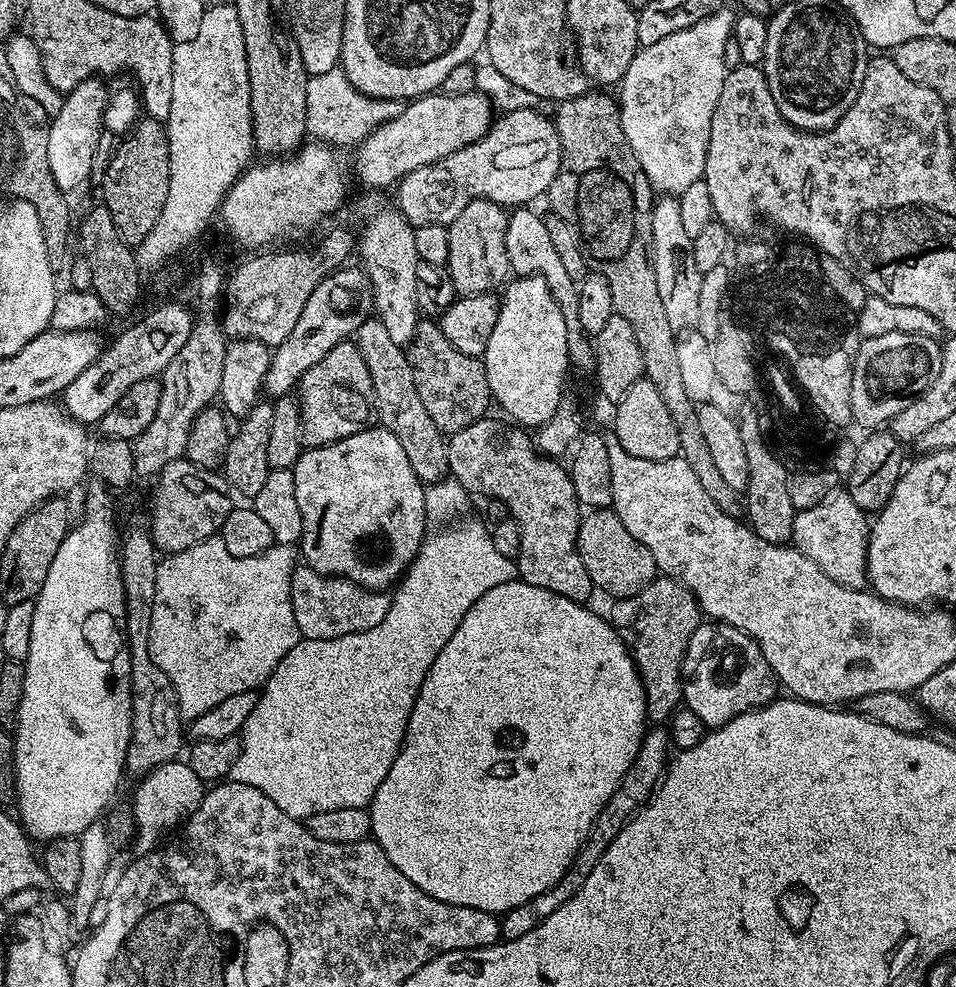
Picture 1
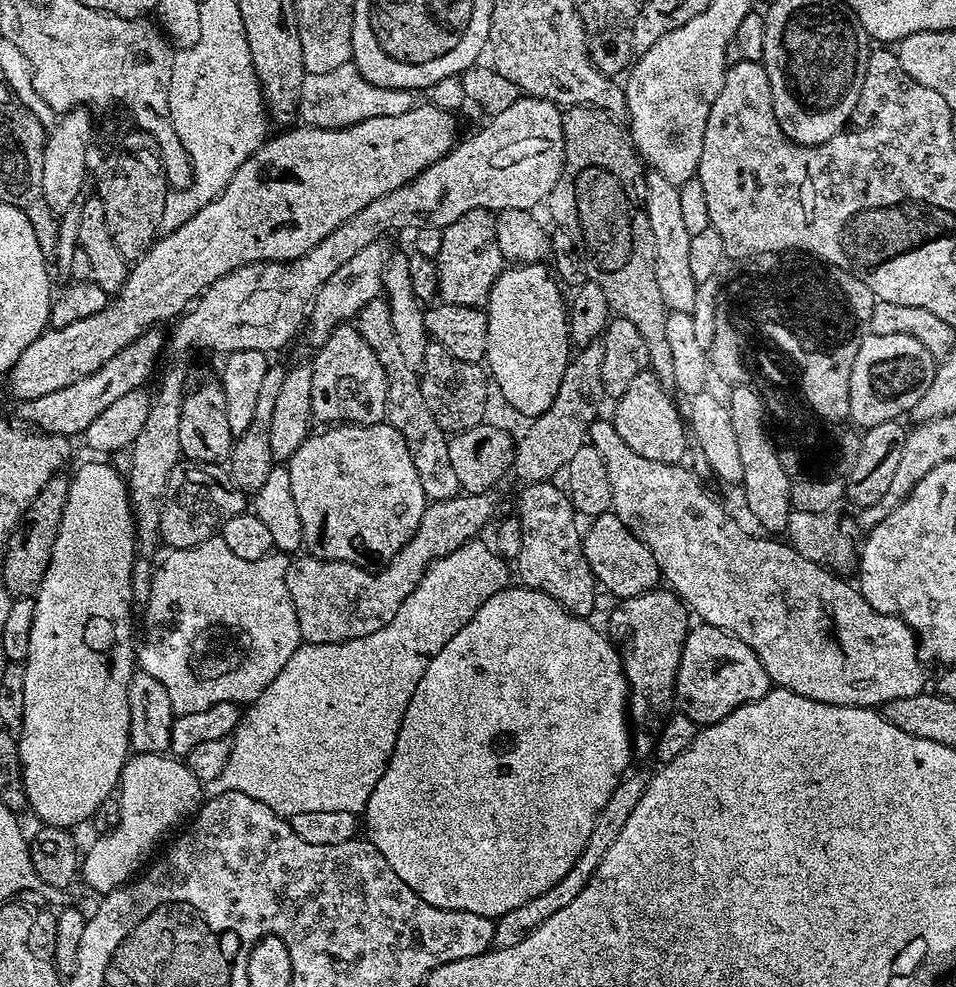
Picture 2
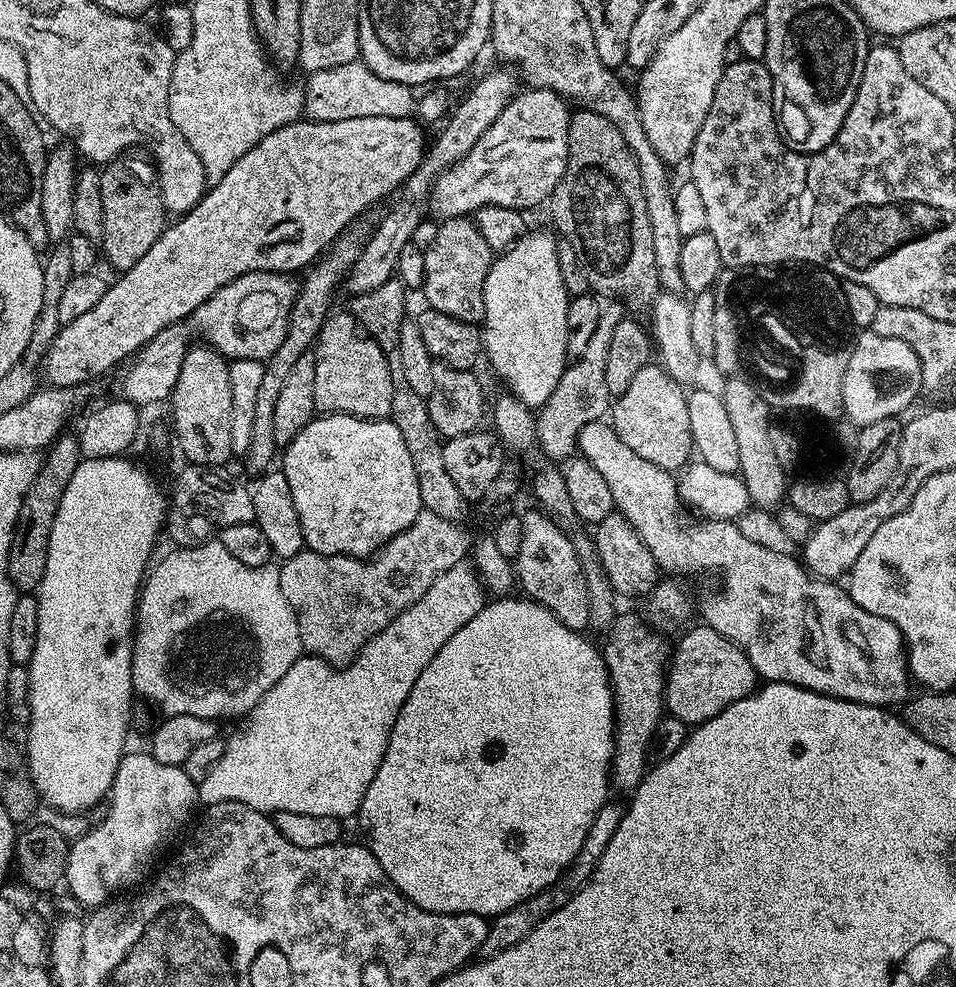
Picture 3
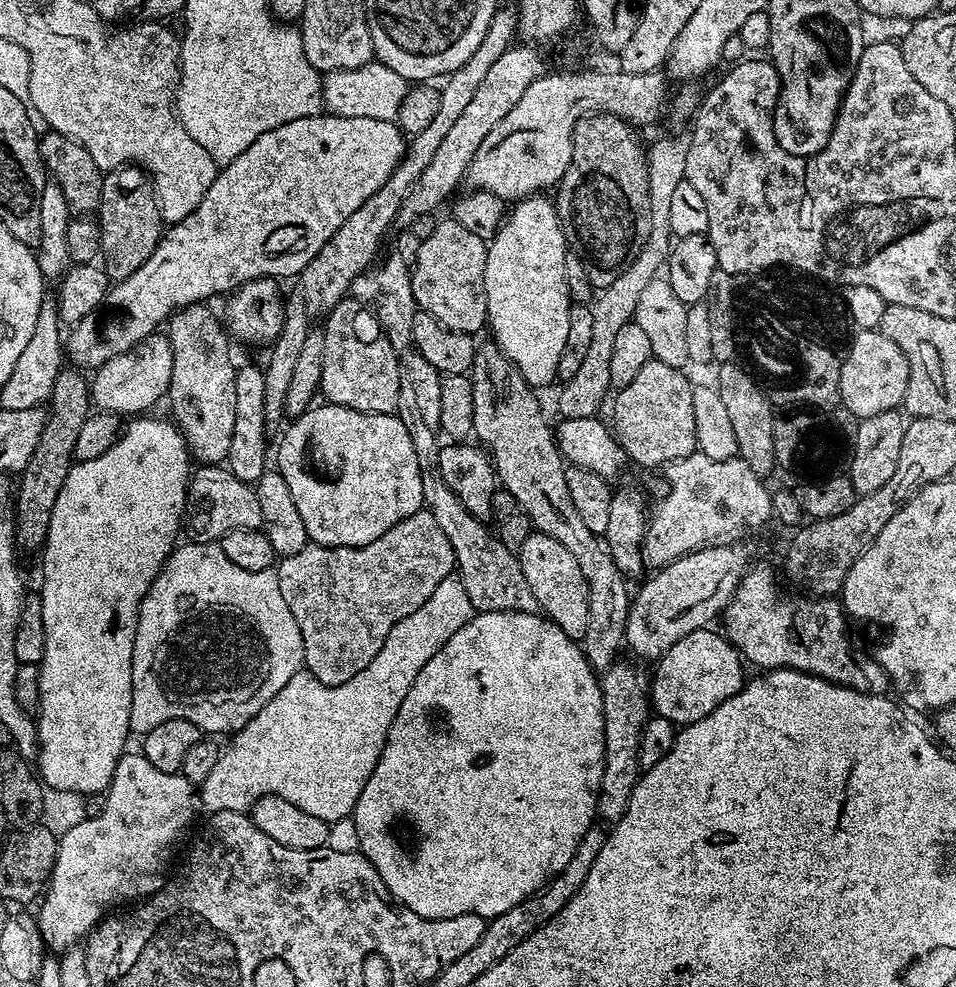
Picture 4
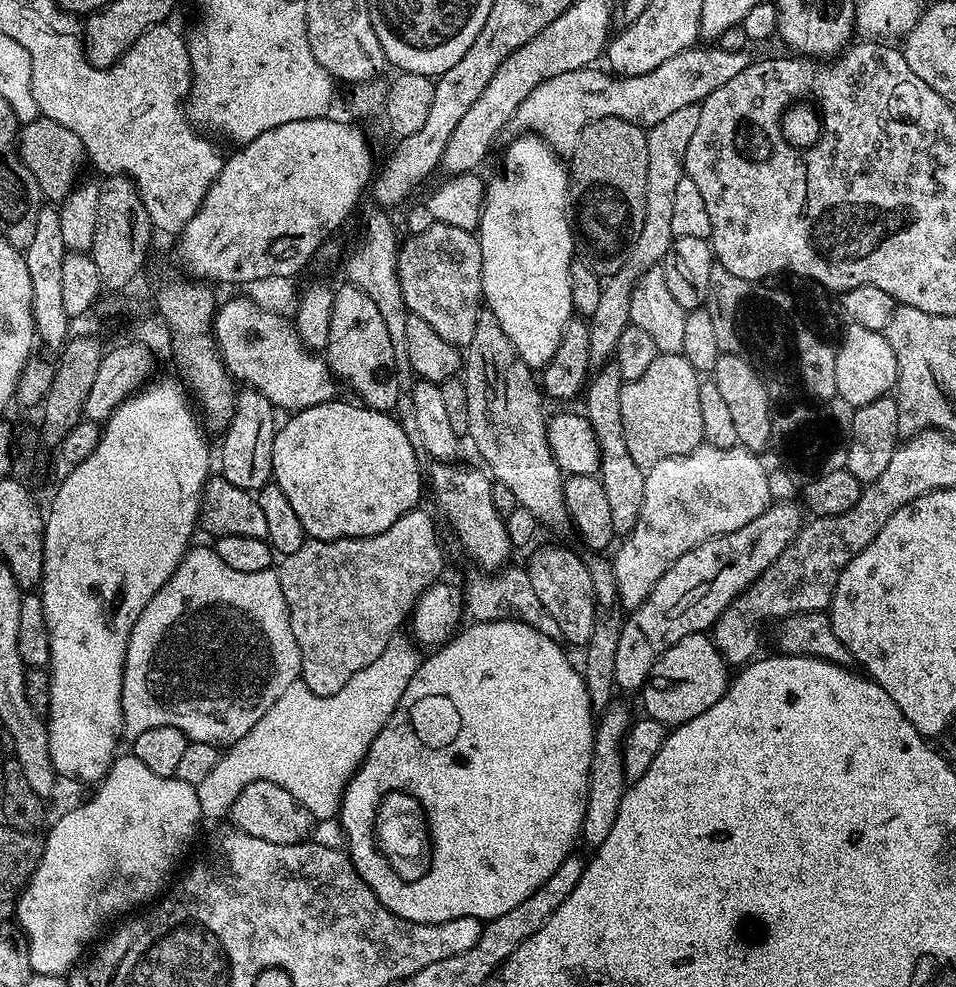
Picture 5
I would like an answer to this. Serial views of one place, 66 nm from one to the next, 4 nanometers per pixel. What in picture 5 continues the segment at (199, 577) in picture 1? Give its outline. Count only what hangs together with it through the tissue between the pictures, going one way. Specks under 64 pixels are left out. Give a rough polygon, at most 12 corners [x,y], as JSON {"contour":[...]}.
{"contour":[[189,547],[134,622],[125,737],[227,746],[301,679],[279,571]]}

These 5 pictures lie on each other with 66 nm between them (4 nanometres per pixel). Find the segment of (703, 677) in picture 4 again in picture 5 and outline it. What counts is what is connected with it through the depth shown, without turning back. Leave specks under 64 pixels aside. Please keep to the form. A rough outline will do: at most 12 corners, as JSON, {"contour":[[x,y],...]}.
{"contour":[[708,632],[654,662],[643,711],[685,724],[726,694],[729,665]]}

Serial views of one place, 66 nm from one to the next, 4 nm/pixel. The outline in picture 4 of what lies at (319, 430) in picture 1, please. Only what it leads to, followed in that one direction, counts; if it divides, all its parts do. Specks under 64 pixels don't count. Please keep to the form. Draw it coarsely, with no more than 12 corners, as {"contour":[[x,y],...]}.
{"contour":[[360,301],[322,324],[319,391],[327,403],[390,416],[402,360],[356,333]]}

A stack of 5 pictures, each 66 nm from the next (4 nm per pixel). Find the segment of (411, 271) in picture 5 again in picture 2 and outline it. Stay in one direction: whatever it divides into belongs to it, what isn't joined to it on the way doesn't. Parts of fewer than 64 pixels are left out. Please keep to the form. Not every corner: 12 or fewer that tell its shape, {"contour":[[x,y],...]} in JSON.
{"contour":[[465,218],[440,233],[439,299],[483,309],[506,261]]}

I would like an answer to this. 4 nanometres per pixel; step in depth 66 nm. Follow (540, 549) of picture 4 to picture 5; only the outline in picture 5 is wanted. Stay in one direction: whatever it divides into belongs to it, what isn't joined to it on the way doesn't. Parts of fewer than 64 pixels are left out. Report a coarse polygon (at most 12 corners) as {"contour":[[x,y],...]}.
{"contour":[[540,548],[531,585],[563,639],[590,642],[597,613],[583,555]]}

